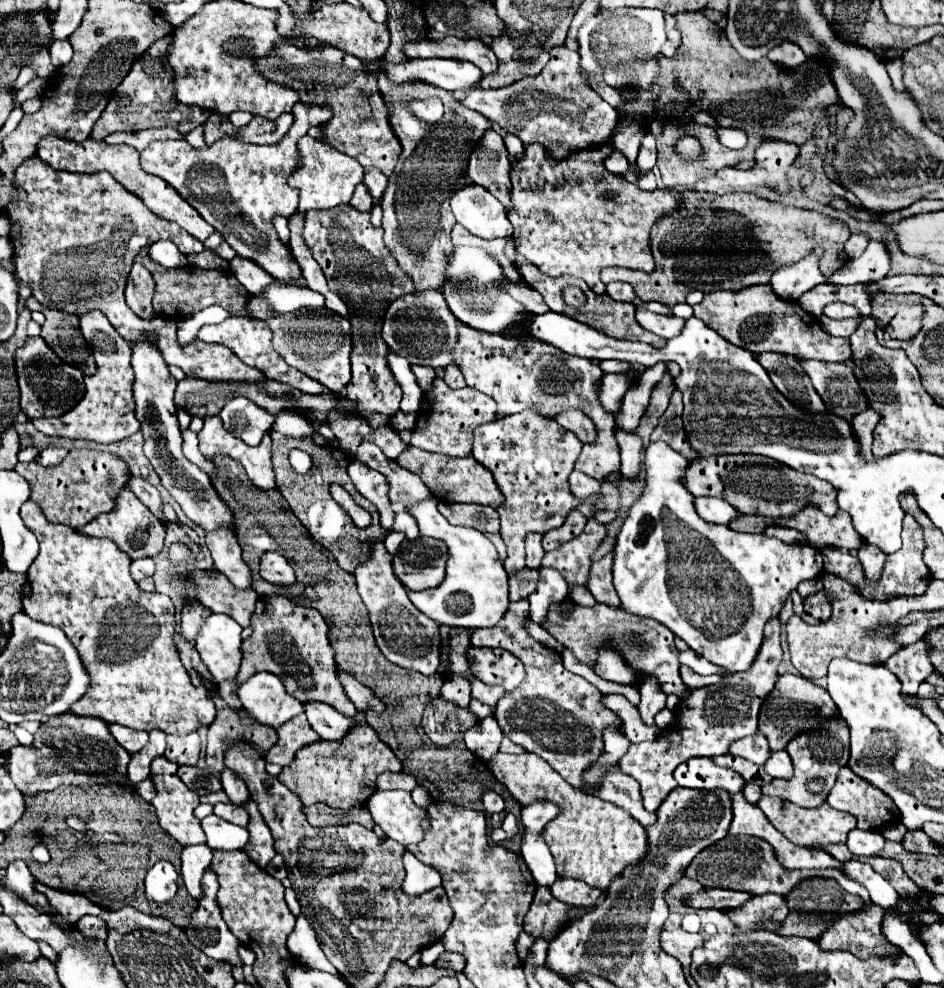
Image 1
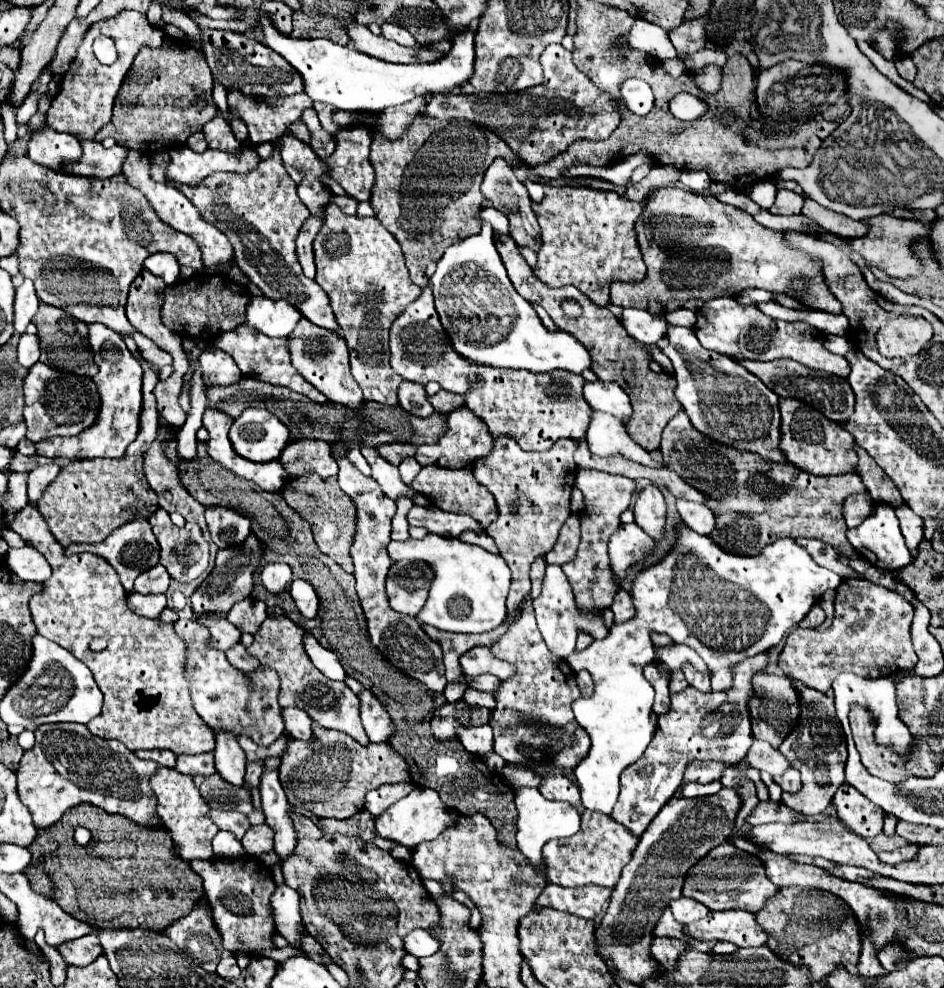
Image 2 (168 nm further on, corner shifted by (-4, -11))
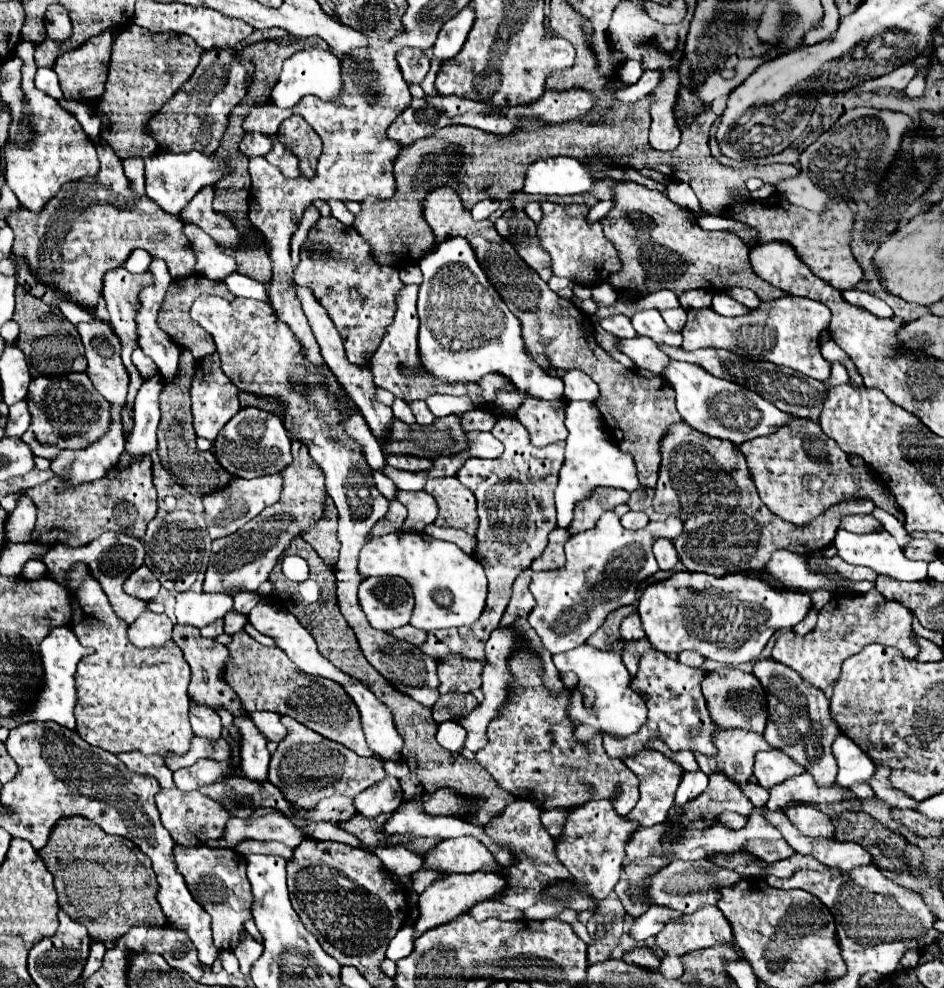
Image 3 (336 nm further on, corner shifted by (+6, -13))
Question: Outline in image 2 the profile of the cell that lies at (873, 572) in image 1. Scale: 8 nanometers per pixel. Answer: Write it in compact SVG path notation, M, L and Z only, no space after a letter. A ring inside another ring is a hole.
M846 579L836 589L834 607L836 607L836 617L828 631L819 632L811 628L798 627L789 634L780 653L780 669L784 671L786 677L796 679L810 689L826 693L832 687L834 677L842 671L852 671L862 677L890 677L900 669L912 669L916 665L918 657L910 641L910 625L914 619L914 609L900 593L866 579Z

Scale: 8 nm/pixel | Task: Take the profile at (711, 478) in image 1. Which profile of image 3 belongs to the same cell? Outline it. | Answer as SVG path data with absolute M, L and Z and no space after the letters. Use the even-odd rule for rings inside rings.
M848 515L842 519L840 529L850 533L874 533L882 529L882 523L872 515Z

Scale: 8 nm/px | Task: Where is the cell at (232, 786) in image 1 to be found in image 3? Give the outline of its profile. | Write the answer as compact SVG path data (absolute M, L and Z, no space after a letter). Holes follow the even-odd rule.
M188 699L188 701L190 701L190 725L194 729L194 735L206 737L212 741L220 739L222 723L216 711L212 707L204 707L196 699Z

